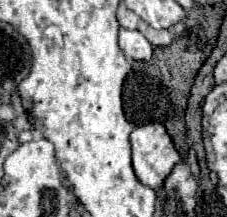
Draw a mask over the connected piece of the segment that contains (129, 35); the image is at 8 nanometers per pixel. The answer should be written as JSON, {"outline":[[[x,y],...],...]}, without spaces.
{"outline":[[[119,30],[119,48],[129,60],[151,60],[153,46],[147,42],[147,38],[139,30]]]}

